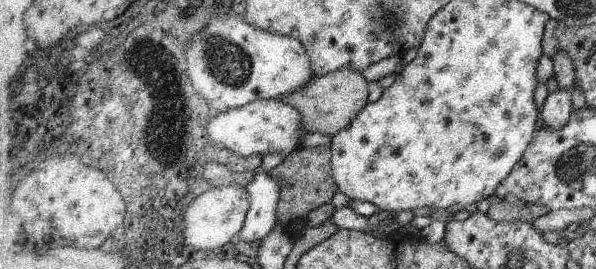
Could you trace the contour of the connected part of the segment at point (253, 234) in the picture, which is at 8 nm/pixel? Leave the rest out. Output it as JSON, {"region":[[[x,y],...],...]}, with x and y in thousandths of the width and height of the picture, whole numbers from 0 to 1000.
{"region":[[[433,632],[423,677],[414,684],[414,710],[418,788],[401,888],[423,907],[441,896],[458,855],[468,699],[445,639]]]}

